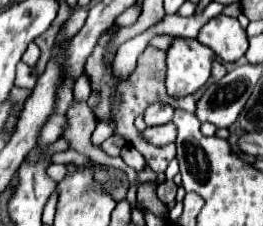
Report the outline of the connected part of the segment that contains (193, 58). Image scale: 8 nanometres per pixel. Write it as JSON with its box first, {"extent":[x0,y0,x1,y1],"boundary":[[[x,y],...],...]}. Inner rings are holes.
{"extent":[167,39,215,97],"boundary":[[[175,39],[167,51],[167,93],[181,97],[201,89],[209,75],[215,53],[197,39]]]}

